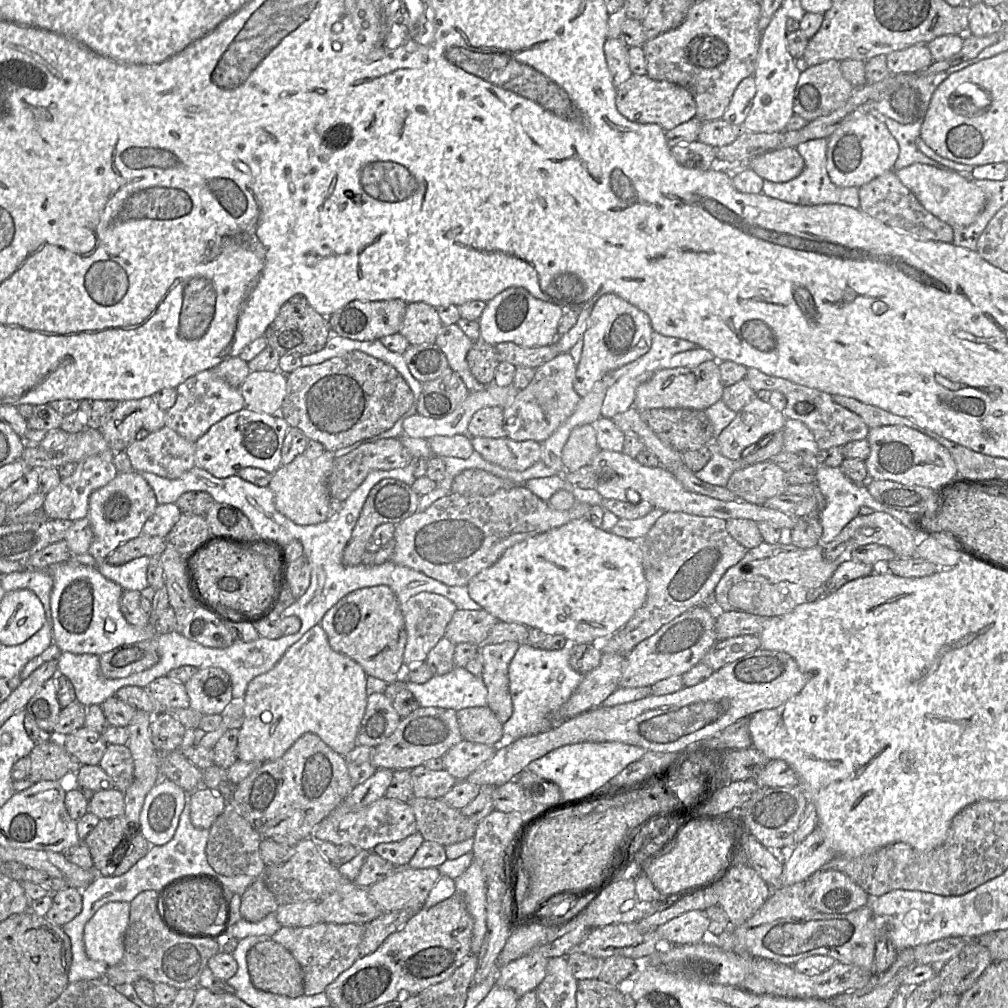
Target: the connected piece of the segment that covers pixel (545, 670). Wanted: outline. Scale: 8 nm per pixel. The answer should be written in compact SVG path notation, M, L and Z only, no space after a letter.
M527 643L520 644L508 669L513 713L503 724L506 740L537 735L561 725L563 721L559 721L559 708L583 679L583 675L570 666L570 655L571 645L560 650L542 650Z

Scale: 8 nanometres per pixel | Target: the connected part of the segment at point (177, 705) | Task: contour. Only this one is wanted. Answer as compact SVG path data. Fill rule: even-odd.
M167 676L155 679L145 689L164 711L188 708L190 705L184 684Z

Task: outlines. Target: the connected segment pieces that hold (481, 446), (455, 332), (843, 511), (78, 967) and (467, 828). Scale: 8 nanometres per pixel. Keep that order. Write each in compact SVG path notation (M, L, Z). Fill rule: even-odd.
M472 437L471 444L486 461L507 470L524 471L541 461L541 443L532 440Z
M457 324L442 326L435 342L445 354L450 369L459 375L470 392L485 388L475 379L467 364L467 354L473 343Z
M819 465L816 470L816 485L825 499L825 507L820 514L820 523L822 526L820 543L822 545L833 541L852 519L859 516L859 510L862 506L872 508L874 512L888 513L915 534L911 522L912 515L910 513L882 505L869 493L866 485L855 484L842 472L840 467Z
M189 799L184 807L179 825L173 838L161 846L151 846L148 853L134 864L126 873L105 877L97 875L86 887L81 889L82 910L70 922L64 924L62 930L70 938L72 962L70 965L68 984L80 980L104 979L107 965L103 962L90 959L85 951L83 933L85 924L108 902L122 901L130 903L139 893L147 890L160 891L170 880L185 874L208 873L217 877L225 887L234 894L242 895L254 882L255 878L247 875L235 877L223 876L216 873L209 865L206 857L206 845L210 830L195 828L190 820Z
M413 797L409 802L414 812L417 830L425 841L446 847L473 838L477 824L466 818L459 809L441 799Z

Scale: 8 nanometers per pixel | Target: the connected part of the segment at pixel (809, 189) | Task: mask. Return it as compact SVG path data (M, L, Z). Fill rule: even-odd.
M827 138L812 139L799 144L795 148L805 161L805 167L802 173L796 178L783 183L763 180L762 193L772 198L799 205L835 203L859 208L860 201L858 187L839 187L831 181L826 168L827 147Z

